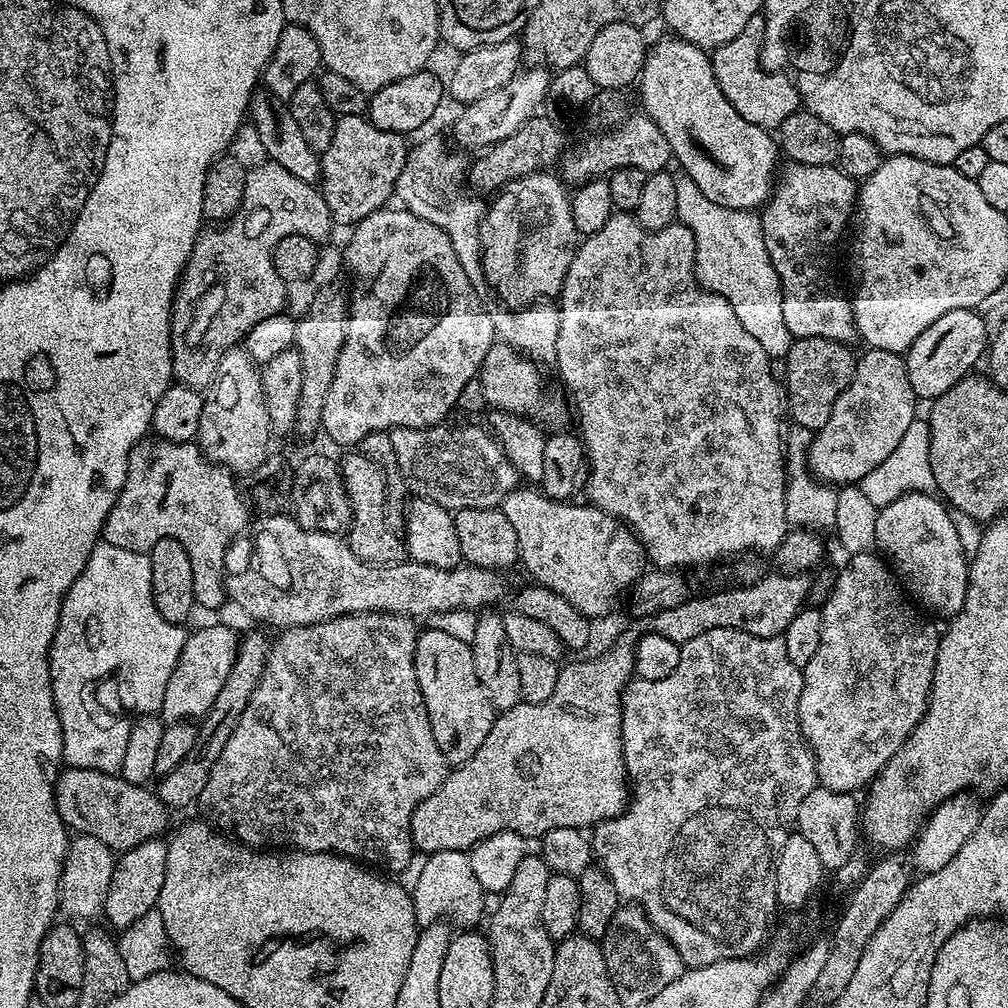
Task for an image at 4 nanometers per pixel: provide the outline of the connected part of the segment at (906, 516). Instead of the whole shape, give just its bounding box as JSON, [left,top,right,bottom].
[874,492,970,618]

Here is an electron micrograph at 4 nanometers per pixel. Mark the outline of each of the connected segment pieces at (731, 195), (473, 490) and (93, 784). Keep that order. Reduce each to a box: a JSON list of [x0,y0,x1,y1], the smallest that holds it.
[[638,38,778,209],[390,426,518,510],[55,767,169,853]]

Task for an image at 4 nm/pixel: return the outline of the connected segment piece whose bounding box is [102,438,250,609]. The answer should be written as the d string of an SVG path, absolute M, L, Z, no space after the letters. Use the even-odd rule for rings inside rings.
M145 438L136 444L130 450L130 458L128 459L128 469L126 470L126 482L122 486L122 490L118 494L118 502L114 502L114 506L110 510L110 514L104 523L104 531L102 533L103 543L110 546L122 546L122 550L134 550L135 552L149 553L152 551L154 542L158 542L162 538L174 538L178 542L182 542L182 546L186 546L186 554L190 554L190 562L194 566L194 594L198 601L199 607L204 608L220 608L226 604L226 593L224 591L224 564L228 560L228 553L233 547L236 535L240 531L247 529L250 524L248 520L248 508L250 512L250 504L240 493L240 488L236 485L237 477L228 469L223 468L220 464L215 464L213 460L207 460L204 453L200 450L200 445L193 442L183 444L182 442L170 442L159 438Z

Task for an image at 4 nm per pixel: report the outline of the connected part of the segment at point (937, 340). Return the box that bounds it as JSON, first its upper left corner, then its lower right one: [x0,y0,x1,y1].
[904,308,990,402]

